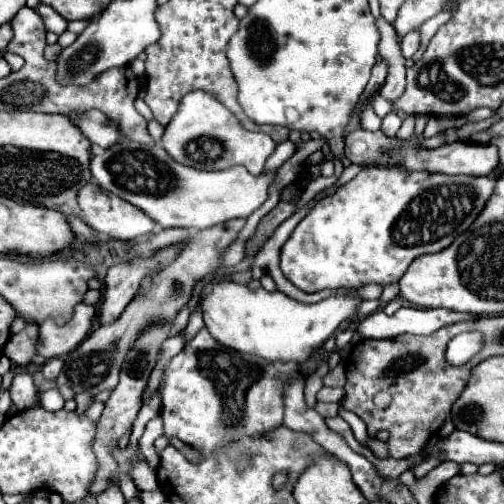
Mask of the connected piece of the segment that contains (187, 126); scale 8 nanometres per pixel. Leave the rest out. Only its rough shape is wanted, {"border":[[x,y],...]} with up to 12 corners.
{"border":[[204,90],[160,144],[190,168],[262,174],[276,148]]}

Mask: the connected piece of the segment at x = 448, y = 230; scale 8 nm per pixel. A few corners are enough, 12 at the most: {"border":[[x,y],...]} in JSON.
{"border":[[370,166],[280,250],[304,292],[396,284],[496,176]]}

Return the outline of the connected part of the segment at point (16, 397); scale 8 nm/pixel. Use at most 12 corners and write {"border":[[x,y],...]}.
{"border":[[30,372],[16,374],[10,386],[18,411],[36,400]]}

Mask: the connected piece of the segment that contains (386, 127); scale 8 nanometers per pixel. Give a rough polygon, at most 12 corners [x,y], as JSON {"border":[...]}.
{"border":[[392,112],[382,120],[382,132],[396,136],[402,120]]}

